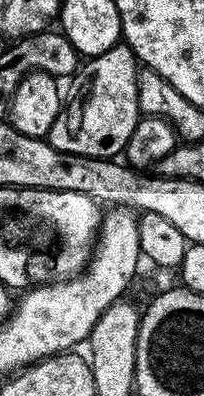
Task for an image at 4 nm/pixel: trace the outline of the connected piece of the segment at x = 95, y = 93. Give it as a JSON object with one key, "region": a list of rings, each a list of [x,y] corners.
{"region":[[[127,43],[110,47],[110,51],[97,57],[87,58],[70,77],[72,86],[66,89],[66,100],[58,119],[54,119],[50,127],[48,142],[58,151],[66,151],[70,155],[112,159],[123,154],[142,116],[138,107],[139,70],[136,57]]]}

